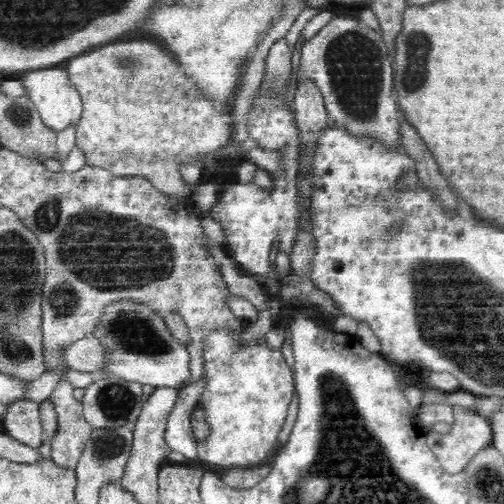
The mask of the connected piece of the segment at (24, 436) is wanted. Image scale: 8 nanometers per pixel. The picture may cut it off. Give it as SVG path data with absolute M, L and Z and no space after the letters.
M27 398L12 402L3 418L4 432L32 448L42 446L45 436L38 407L38 402Z

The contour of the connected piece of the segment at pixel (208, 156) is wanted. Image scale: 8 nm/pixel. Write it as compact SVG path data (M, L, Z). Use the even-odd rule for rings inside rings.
M130 40L116 42L96 48L92 52L80 54L66 62L68 77L80 93L83 104L82 116L75 127L75 146L84 153L88 166L109 170L114 176L137 176L148 179L154 188L168 196L188 196L194 187L184 183L176 168L178 164L194 164L204 168L220 148L230 143L234 130L226 126L223 111L210 104L208 100L188 98L196 86L180 74L178 64L154 42Z

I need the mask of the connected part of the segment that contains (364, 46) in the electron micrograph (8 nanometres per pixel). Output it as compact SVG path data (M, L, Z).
M333 16L310 40L306 40L302 46L300 63L296 78L298 83L303 79L316 82L316 89L319 89L323 96L324 108L330 116L330 121L339 128L346 128L347 132L356 132L356 136L370 136L376 140L384 140L384 144L400 144L400 114L396 108L396 100L392 94L392 62L390 62L391 50L383 40L380 31L360 23L356 17Z

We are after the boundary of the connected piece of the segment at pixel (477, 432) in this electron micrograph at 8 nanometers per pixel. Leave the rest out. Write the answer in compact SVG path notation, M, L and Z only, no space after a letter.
M455 405L453 407L455 414L454 424L451 430L445 435L434 430L427 430L426 440L429 449L436 455L438 462L442 465L442 469L446 474L456 474L464 471L473 456L480 452L482 448L486 448L493 442L492 425L488 422L487 417L482 417L478 413L470 409Z

